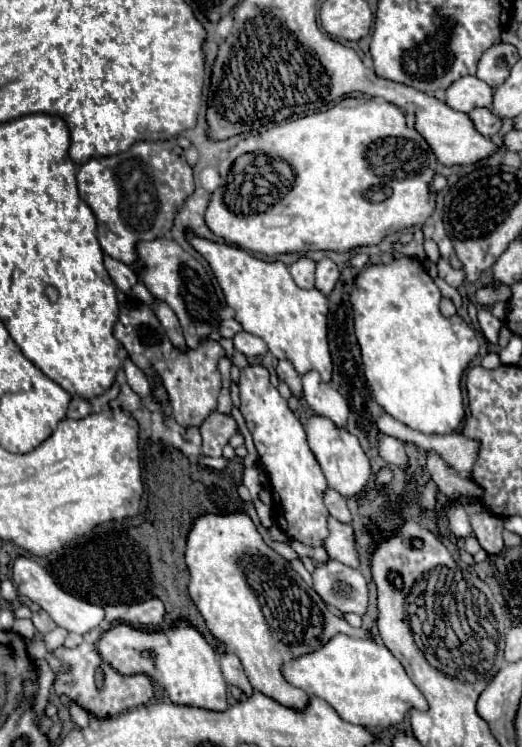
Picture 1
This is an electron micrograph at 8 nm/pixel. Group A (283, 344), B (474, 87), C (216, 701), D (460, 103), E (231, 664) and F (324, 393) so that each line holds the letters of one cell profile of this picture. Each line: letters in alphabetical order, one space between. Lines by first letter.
A
B D
C
E
F

